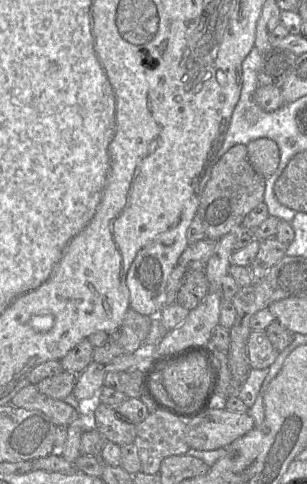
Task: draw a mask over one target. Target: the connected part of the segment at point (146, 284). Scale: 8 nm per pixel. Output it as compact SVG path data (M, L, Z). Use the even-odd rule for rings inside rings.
M193 194L185 203L178 221L167 231L157 235L140 249L127 272L130 308L140 314L156 317L166 305L168 278L178 264L178 259L189 245L187 230L197 214L200 196Z

